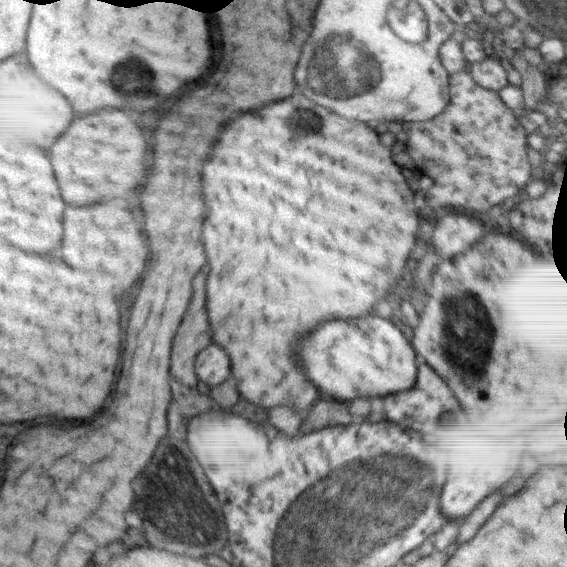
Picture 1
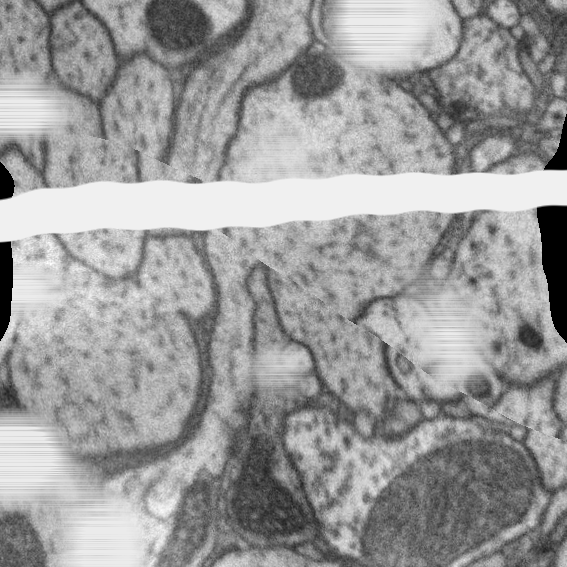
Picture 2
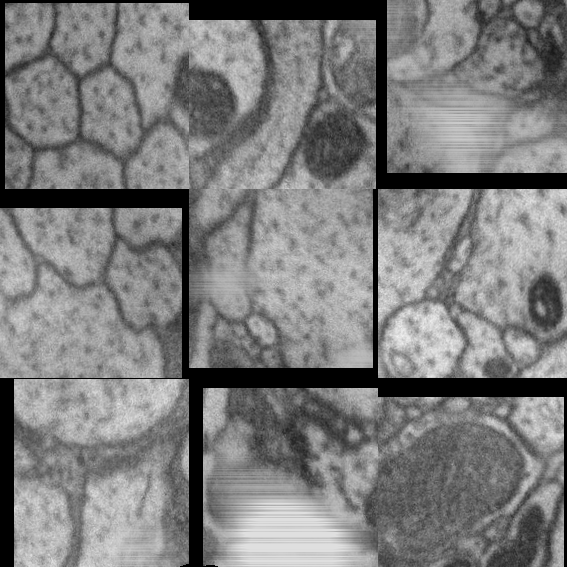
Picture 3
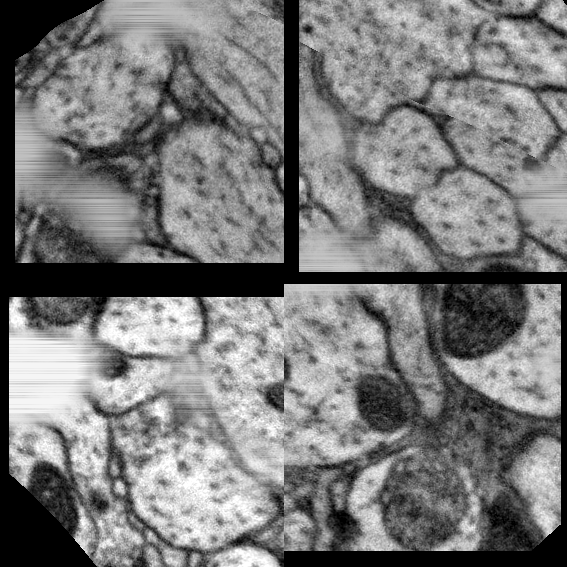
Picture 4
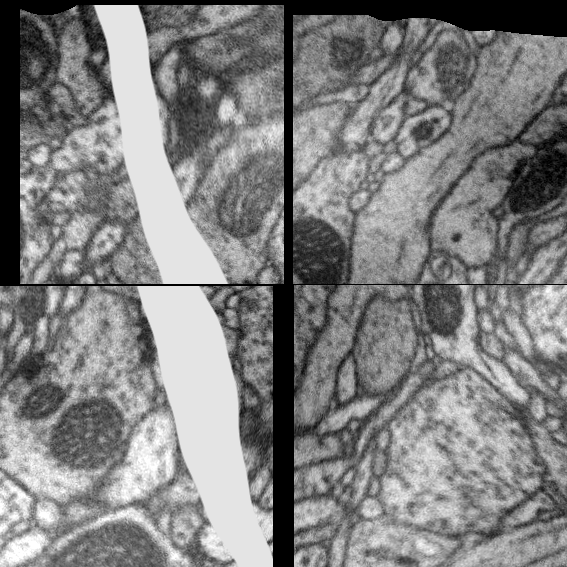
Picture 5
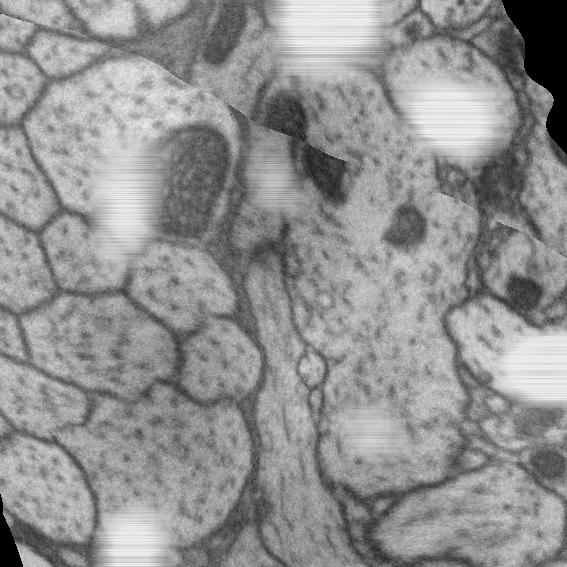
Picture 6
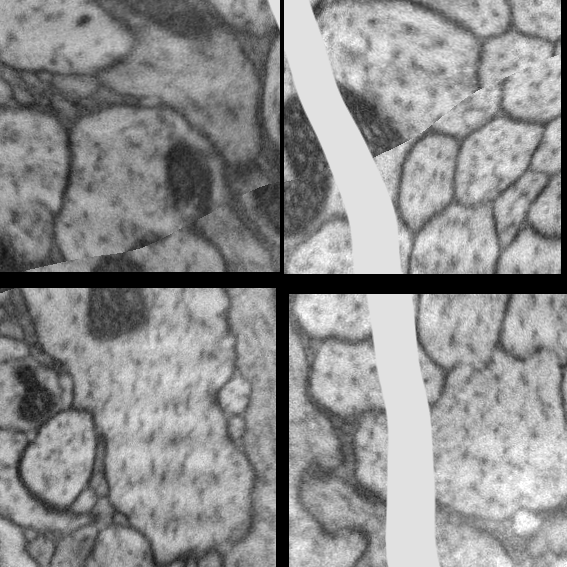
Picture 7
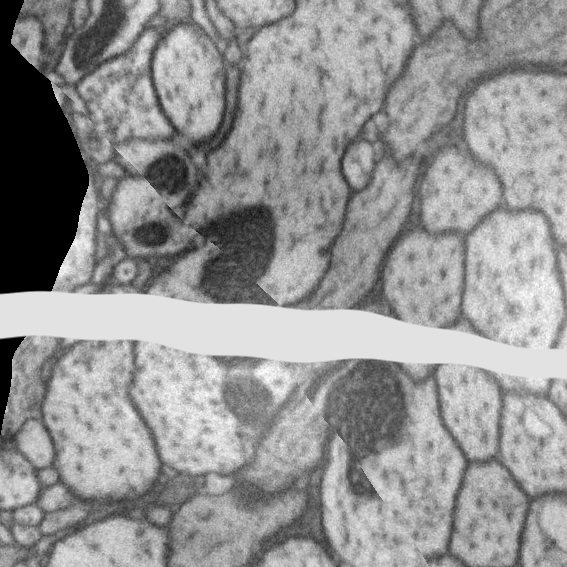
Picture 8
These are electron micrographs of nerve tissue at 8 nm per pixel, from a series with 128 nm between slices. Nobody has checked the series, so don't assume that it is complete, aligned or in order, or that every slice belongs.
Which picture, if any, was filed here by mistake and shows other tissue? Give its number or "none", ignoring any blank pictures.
5

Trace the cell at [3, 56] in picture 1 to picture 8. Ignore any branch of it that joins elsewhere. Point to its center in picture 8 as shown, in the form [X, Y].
[489, 512]

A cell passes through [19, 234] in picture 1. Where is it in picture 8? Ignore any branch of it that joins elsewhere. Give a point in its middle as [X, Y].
[509, 292]

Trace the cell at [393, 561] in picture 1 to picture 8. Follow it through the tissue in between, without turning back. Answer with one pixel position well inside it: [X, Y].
[121, 102]

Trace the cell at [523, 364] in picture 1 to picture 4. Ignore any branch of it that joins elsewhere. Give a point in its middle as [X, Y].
[182, 485]

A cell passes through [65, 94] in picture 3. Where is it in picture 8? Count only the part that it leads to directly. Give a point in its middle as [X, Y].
[538, 447]

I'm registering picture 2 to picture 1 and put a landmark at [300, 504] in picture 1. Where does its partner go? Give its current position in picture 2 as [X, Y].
[390, 497]

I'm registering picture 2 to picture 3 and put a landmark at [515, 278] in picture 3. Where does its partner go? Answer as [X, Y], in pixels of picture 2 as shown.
[496, 300]

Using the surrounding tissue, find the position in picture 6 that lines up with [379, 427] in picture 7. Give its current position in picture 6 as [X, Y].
[226, 437]

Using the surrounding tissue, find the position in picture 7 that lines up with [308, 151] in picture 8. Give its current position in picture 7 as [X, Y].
[176, 415]

